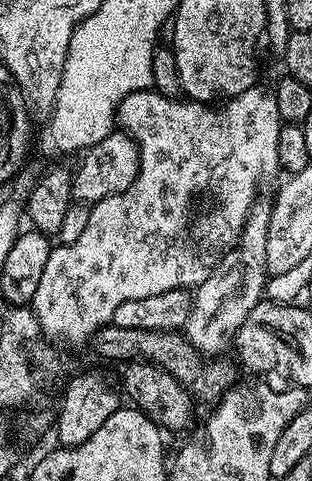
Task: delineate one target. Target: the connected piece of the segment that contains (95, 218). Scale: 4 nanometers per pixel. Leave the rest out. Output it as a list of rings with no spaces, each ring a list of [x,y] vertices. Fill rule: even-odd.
[[[261,83],[252,85],[238,97],[230,97],[220,103],[202,103],[165,97],[152,88],[129,93],[121,100],[115,117],[120,128],[128,133],[137,145],[141,156],[141,170],[135,183],[131,183],[131,187],[127,187],[127,191],[111,195],[90,208],[87,227],[84,229],[83,235],[79,235],[79,239],[75,239],[75,243],[58,244],[51,251],[51,259],[47,259],[47,268],[43,270],[43,276],[39,278],[39,288],[35,290],[31,302],[33,314],[39,319],[41,330],[44,331],[46,337],[57,343],[66,341],[69,345],[81,345],[85,341],[86,344],[93,334],[112,322],[115,307],[119,307],[119,303],[127,303],[131,299],[147,299],[147,295],[163,295],[163,291],[175,291],[176,289],[189,291],[202,285],[208,277],[212,277],[213,268],[225,258],[226,253],[234,245],[240,242],[247,215],[254,208],[253,200],[257,197],[257,184],[268,173],[278,172],[279,169],[279,131],[283,122],[279,115],[276,92],[272,88],[264,89],[263,85]]]

